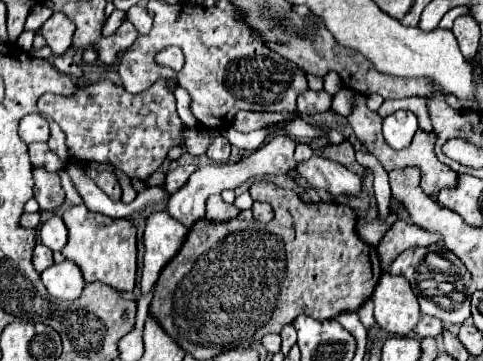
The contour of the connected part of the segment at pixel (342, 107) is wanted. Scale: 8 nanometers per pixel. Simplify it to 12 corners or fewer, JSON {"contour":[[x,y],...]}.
{"contour":[[342,88],[342,94],[332,98],[336,114],[350,114],[352,90]]}

